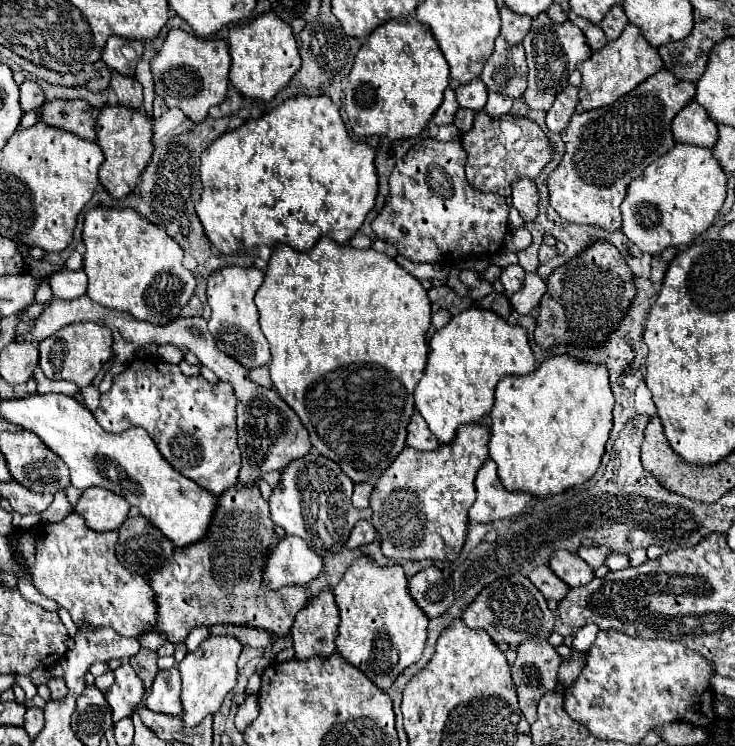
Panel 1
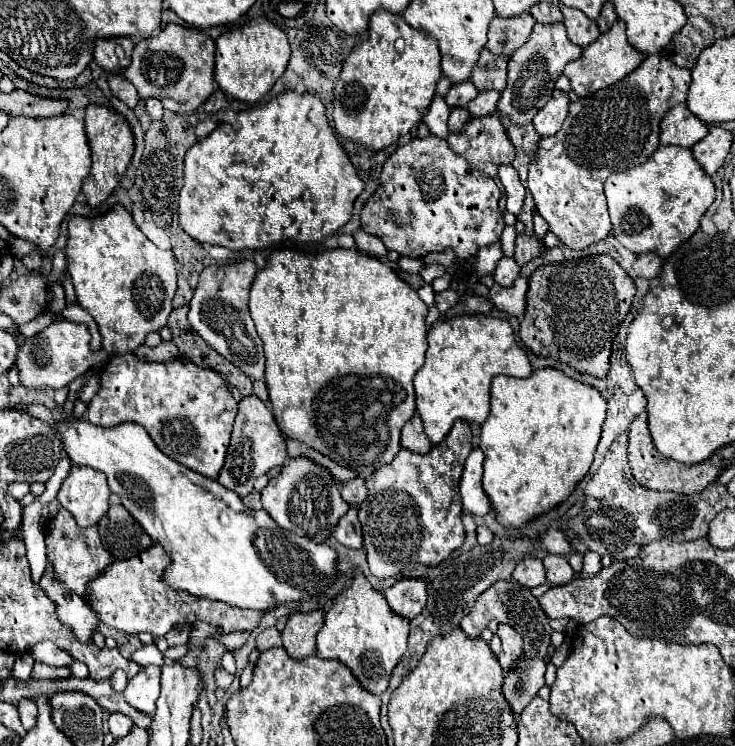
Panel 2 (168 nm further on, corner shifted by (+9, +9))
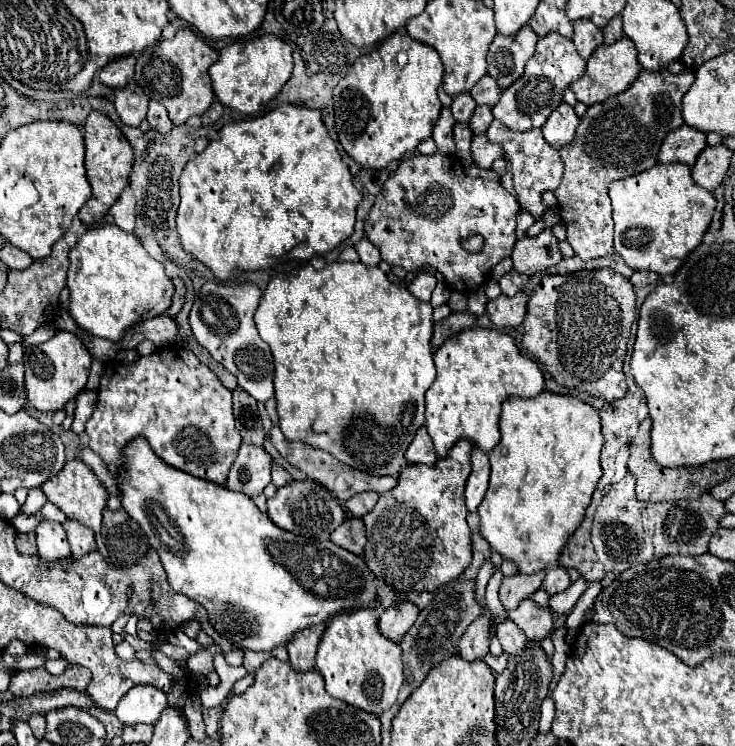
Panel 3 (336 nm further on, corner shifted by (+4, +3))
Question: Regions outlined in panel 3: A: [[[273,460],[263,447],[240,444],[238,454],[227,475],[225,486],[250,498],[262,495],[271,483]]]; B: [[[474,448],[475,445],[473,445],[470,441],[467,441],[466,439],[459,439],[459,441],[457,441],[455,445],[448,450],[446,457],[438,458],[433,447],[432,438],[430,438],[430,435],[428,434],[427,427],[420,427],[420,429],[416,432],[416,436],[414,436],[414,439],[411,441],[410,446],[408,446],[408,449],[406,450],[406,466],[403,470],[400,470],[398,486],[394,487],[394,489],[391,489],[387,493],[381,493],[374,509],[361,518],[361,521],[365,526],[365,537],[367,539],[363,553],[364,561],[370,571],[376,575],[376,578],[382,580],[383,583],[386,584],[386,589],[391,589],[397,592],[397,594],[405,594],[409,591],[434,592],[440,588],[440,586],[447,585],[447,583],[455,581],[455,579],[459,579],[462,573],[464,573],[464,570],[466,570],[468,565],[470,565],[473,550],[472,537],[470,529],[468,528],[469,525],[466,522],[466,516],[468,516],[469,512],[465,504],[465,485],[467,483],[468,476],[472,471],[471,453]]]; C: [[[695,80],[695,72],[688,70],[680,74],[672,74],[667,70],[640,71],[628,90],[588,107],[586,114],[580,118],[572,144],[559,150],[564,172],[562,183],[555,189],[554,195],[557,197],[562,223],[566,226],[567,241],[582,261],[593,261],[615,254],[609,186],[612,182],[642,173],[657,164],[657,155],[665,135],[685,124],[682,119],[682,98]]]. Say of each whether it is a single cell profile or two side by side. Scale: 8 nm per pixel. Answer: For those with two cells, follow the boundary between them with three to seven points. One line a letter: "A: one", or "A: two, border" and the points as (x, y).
A: one
B: two, border (438, 458), (432, 465), (406, 464)
C: one

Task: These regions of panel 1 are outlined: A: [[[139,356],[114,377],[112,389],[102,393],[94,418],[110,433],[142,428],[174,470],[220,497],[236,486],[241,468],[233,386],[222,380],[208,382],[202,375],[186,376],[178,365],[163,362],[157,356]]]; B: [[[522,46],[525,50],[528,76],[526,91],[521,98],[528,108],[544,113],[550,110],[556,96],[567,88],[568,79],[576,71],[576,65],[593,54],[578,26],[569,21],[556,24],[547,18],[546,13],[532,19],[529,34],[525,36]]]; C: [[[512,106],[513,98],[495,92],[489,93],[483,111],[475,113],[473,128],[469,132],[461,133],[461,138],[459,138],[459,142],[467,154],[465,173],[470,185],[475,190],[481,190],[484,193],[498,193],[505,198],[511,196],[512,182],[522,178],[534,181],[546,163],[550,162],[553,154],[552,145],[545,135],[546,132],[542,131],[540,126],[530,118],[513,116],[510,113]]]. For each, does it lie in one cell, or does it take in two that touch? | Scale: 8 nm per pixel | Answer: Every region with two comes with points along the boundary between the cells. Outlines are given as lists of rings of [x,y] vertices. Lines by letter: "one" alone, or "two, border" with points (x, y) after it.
A: one
B: one
C: two, border (482, 111), (491, 117), (509, 113)

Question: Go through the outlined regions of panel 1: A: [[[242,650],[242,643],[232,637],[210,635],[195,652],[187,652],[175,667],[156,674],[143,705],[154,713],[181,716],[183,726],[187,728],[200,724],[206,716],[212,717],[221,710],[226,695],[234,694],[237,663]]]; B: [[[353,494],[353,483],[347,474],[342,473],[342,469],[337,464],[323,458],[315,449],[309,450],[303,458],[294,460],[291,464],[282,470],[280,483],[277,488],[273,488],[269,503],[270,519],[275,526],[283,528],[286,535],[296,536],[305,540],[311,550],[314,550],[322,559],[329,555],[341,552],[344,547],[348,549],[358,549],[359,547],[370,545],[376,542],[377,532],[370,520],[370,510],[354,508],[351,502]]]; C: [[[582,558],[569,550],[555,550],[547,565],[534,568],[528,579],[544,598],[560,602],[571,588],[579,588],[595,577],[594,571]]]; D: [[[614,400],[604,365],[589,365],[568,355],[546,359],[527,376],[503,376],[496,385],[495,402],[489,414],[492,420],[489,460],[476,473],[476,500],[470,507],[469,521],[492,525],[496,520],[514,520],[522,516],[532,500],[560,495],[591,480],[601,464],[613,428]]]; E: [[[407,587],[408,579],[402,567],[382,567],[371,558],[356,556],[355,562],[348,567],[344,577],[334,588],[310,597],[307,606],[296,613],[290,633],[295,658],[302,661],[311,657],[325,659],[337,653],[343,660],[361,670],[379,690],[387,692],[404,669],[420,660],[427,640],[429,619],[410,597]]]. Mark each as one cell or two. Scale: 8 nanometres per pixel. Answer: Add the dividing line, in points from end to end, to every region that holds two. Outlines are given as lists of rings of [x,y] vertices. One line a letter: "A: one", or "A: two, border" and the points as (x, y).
A: two, border (176, 665), (180, 674), (178, 704), (181, 707), (181, 715)
B: two, border (370, 521), (368, 519), (361, 519), (350, 530), (346, 539), (347, 546)
C: two, border (547, 564), (558, 576), (570, 588)
D: two, border (489, 459), (496, 464), (497, 477), (504, 488), (508, 491), (527, 492), (532, 499)
E: two, border (331, 589), (333, 602), (337, 607), (339, 616), (334, 640), (337, 652)

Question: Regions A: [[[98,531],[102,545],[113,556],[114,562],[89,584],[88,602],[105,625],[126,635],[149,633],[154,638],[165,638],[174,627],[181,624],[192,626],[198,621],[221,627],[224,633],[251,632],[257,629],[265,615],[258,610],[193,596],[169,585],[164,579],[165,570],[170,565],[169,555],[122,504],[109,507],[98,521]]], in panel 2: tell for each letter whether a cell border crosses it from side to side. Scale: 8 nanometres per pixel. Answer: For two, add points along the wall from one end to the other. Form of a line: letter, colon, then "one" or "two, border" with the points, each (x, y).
A: two, border (153, 541), (145, 550), (134, 556), (130, 556), (127, 559), (114, 560)

